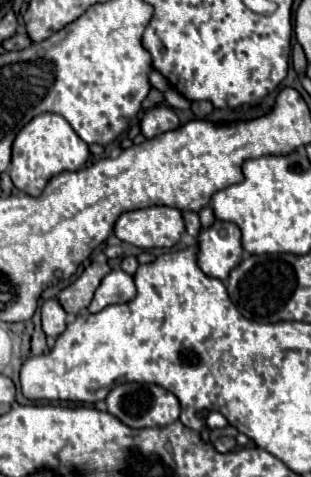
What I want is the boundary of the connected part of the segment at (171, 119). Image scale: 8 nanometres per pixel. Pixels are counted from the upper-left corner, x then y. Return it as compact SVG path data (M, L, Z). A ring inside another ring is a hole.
M156 106L144 114L140 122L140 132L144 134L144 138L152 140L168 130L176 130L178 126L180 126L178 116L170 106Z

